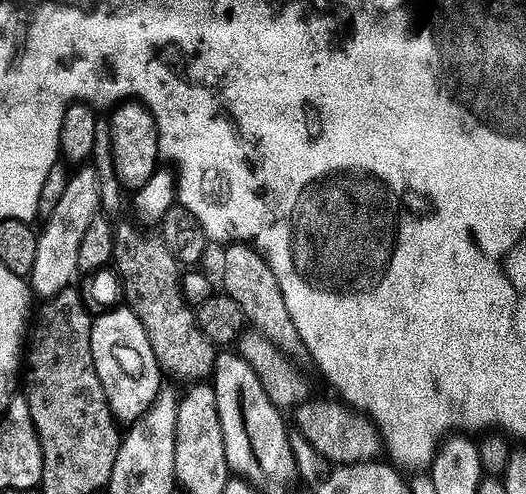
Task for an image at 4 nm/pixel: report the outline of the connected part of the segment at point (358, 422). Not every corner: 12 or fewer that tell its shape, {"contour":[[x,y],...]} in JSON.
{"contour":[[310,399],[296,430],[333,465],[376,462],[372,420],[339,401]]}

